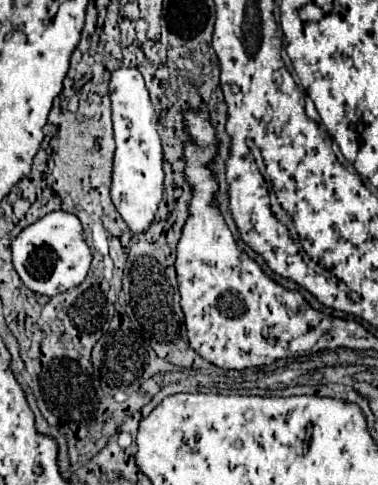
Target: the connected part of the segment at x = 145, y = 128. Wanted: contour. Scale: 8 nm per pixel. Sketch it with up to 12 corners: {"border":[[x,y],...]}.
{"border":[[138,68],[112,72],[110,196],[134,234],[164,192],[156,112]]}

